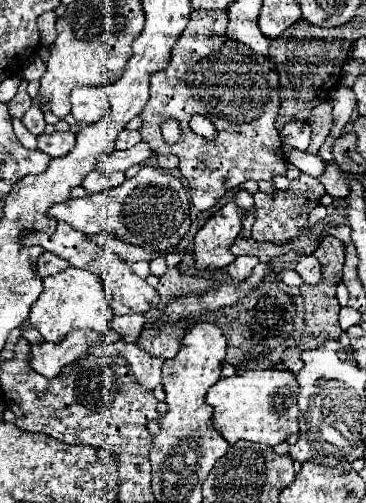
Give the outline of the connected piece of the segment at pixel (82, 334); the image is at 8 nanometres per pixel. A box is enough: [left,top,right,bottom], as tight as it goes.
[32,329,124,377]

